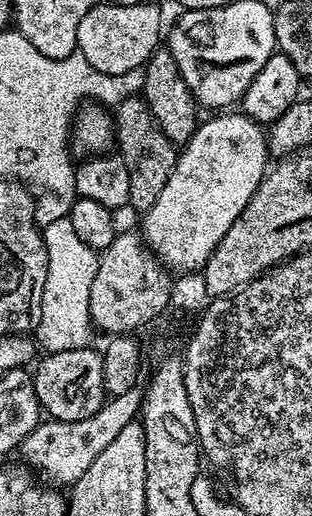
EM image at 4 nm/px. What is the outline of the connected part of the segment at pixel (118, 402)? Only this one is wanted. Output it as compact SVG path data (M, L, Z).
M135 386L129 389L126 393L117 394L108 398L101 409L92 417L82 418L79 421L61 421L60 419L45 419L42 420L38 426L31 431L29 437L23 439L20 443L19 453L22 453L25 460L23 460L36 474L38 473L47 480L53 482L50 484L59 485L55 483L65 483L65 485L72 485L76 480L87 471L93 463L93 460L98 457L103 450L108 447L116 438L117 434L121 432L127 424L134 422L138 413L143 408L143 392L142 386Z

